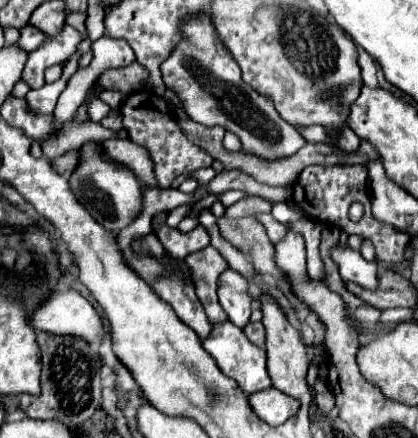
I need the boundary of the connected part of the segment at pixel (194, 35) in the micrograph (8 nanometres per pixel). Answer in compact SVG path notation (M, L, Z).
M207 16L191 17L185 22L183 40L160 69L165 86L179 94L191 120L207 126L219 124L225 130L235 132L241 138L245 152L253 152L263 158L281 158L291 156L291 152L297 152L307 144L307 140L277 114L265 96L241 82L241 70L237 62L217 38Z

